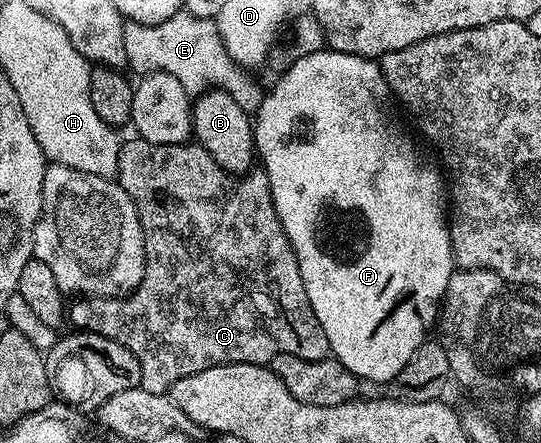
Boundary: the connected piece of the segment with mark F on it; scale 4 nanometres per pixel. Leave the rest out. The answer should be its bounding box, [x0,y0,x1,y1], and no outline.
[253,48,453,384]

